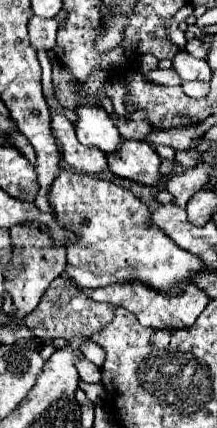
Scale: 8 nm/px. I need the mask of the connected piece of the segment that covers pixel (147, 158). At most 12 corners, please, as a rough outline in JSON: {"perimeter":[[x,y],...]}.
{"perimeter":[[124,140],[108,168],[146,186],[162,184],[148,142]]}

